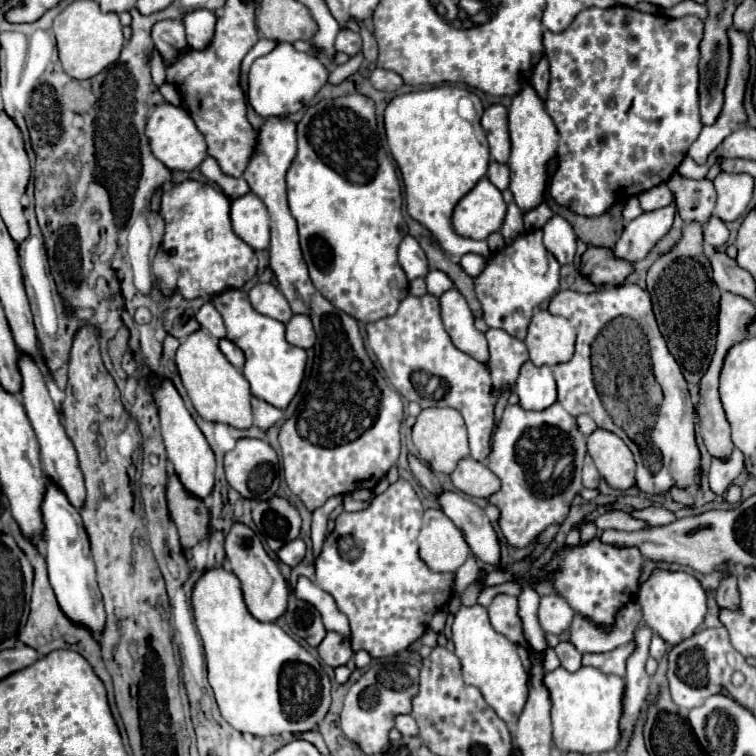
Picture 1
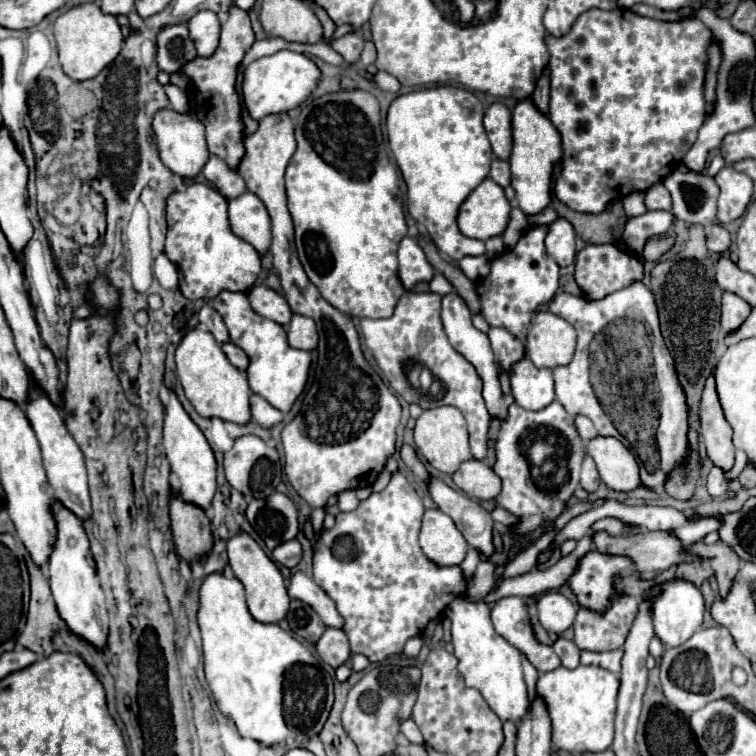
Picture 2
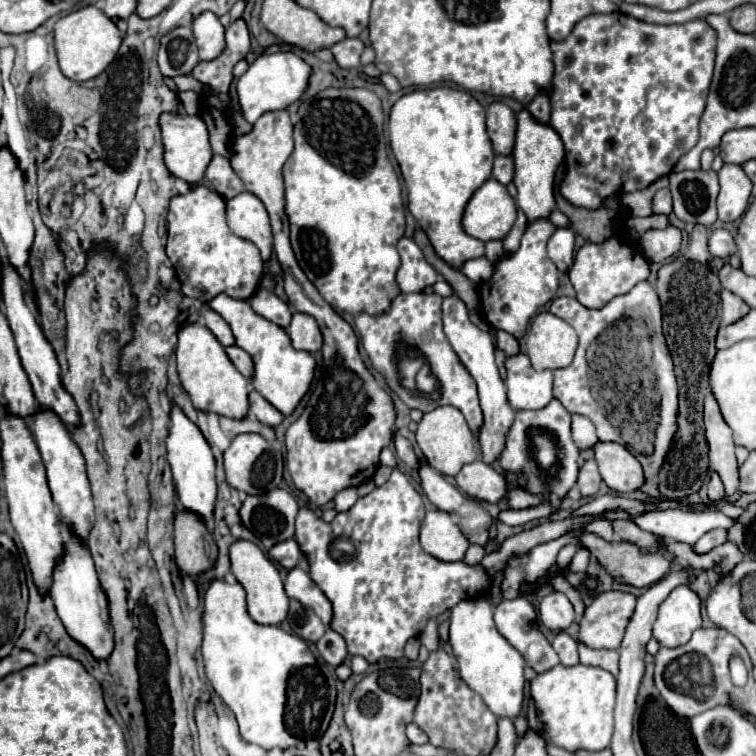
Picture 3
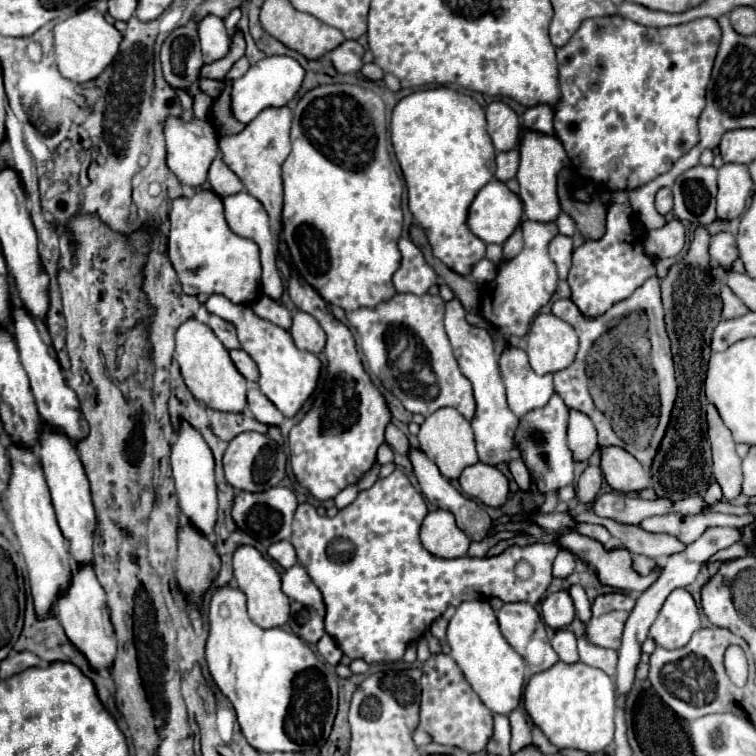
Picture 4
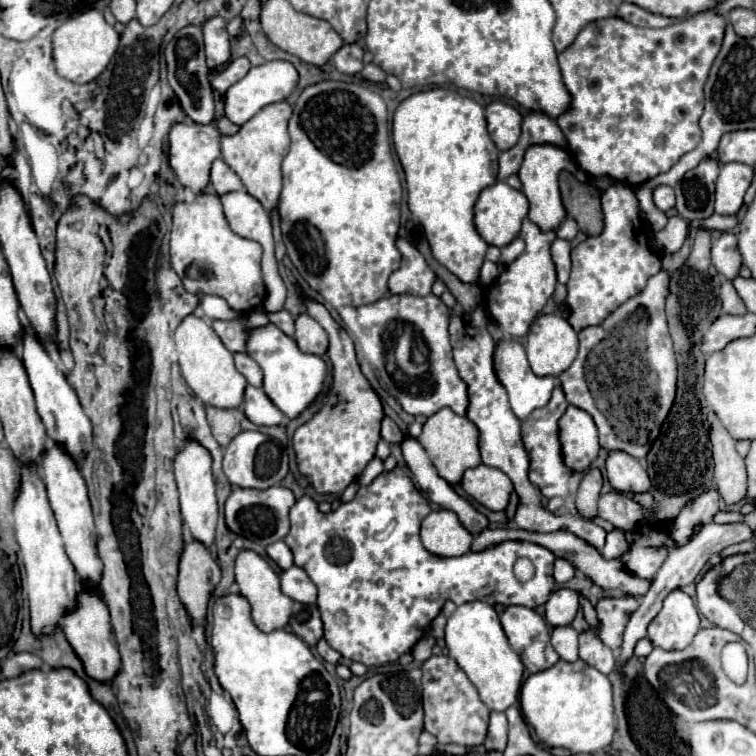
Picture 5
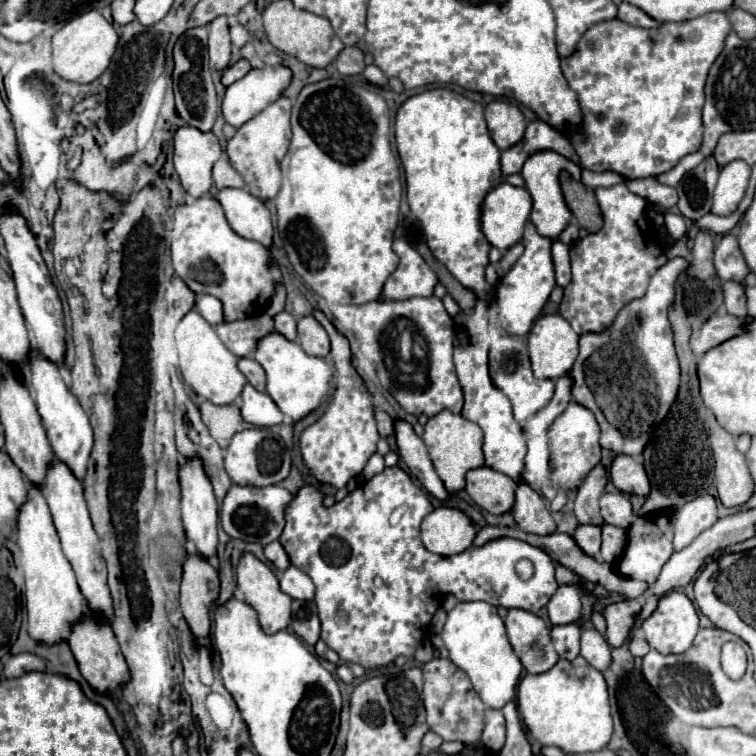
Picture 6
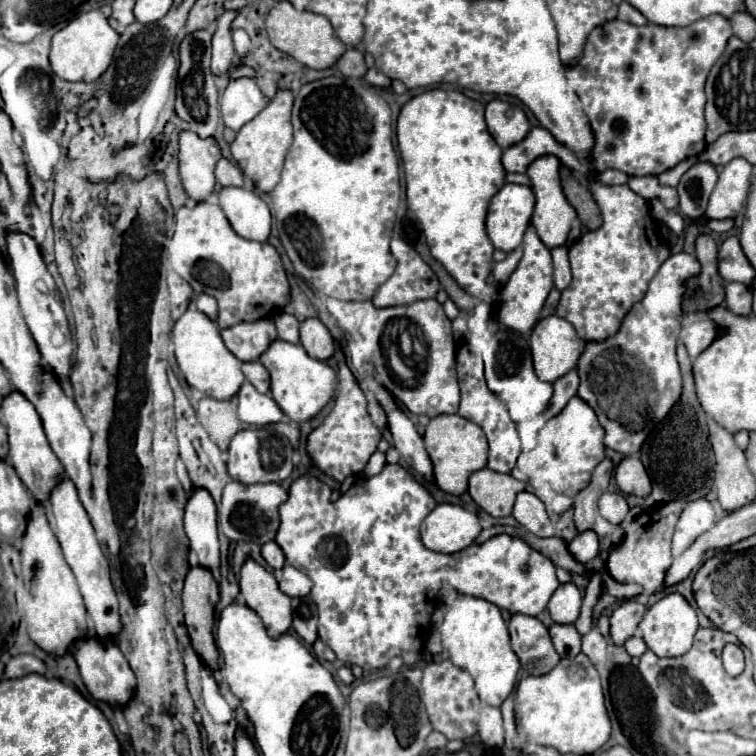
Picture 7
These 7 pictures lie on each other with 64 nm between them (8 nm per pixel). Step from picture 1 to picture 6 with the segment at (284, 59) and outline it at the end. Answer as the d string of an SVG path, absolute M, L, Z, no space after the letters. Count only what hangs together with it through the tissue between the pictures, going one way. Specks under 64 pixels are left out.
M266 66L262 70L250 70L244 78L226 88L222 102L226 122L234 128L240 128L268 104L276 102L290 86L290 82L292 70L288 66Z

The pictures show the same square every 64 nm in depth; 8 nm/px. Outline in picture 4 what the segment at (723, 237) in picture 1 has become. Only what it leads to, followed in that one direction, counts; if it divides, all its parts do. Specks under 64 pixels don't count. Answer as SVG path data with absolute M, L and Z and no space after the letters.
M730 232L714 234L710 240L710 256L718 266L730 268L730 264L738 258L738 246L734 236Z

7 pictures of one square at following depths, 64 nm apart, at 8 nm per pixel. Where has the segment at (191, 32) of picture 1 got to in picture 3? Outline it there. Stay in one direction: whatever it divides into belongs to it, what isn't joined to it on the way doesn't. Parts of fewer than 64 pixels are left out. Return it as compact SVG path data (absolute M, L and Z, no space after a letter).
M202 12L194 18L192 30L200 50L200 60L214 60L224 48L224 26L212 12Z

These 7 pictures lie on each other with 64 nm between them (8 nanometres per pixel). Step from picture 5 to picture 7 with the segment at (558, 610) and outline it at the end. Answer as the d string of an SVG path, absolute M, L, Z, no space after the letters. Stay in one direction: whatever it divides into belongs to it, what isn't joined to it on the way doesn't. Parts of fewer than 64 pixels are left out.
M574 582L560 584L558 590L552 594L548 602L548 612L554 622L558 624L574 624L576 618L580 616L580 606L582 606L582 596Z

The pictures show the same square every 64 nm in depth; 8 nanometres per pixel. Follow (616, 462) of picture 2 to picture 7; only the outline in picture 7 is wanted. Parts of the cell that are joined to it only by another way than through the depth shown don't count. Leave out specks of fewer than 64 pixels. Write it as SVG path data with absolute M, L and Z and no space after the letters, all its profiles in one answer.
M622 458L618 468L614 468L614 478L618 488L624 494L634 494L634 496L648 496L650 494L650 478L638 458Z

